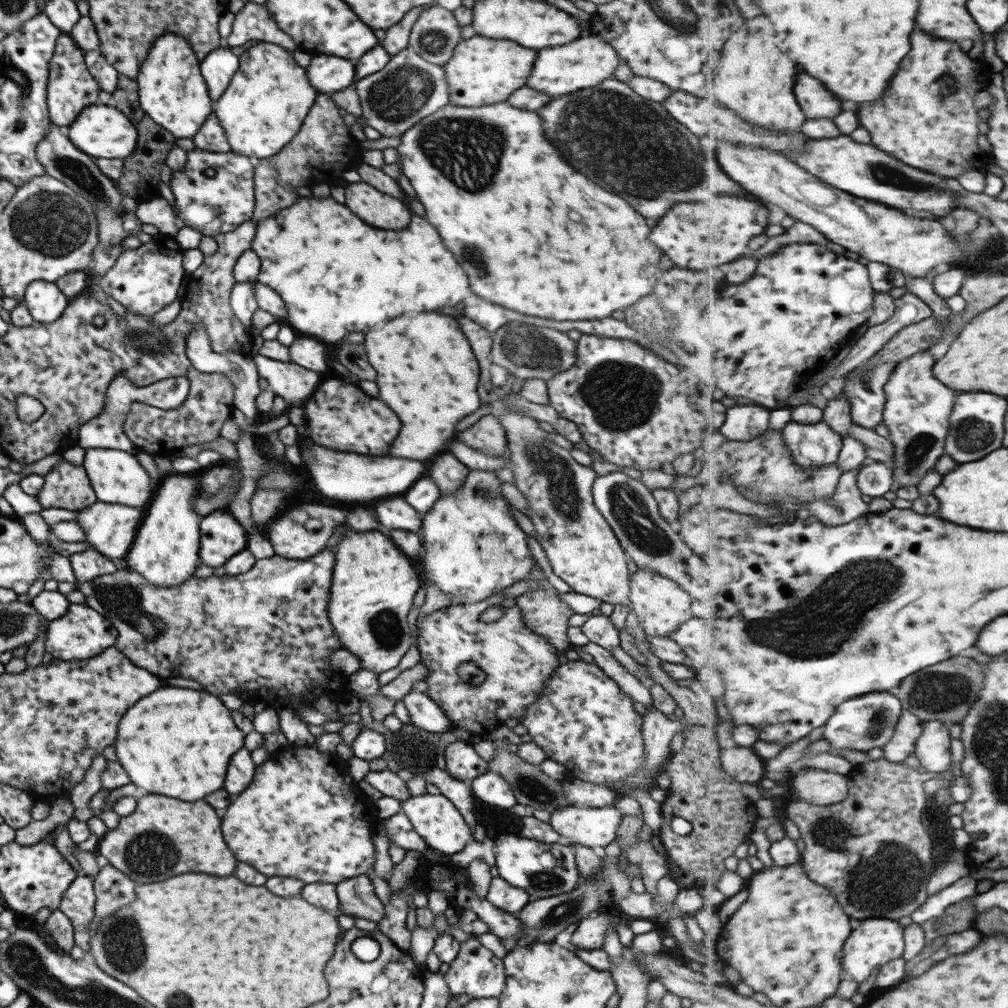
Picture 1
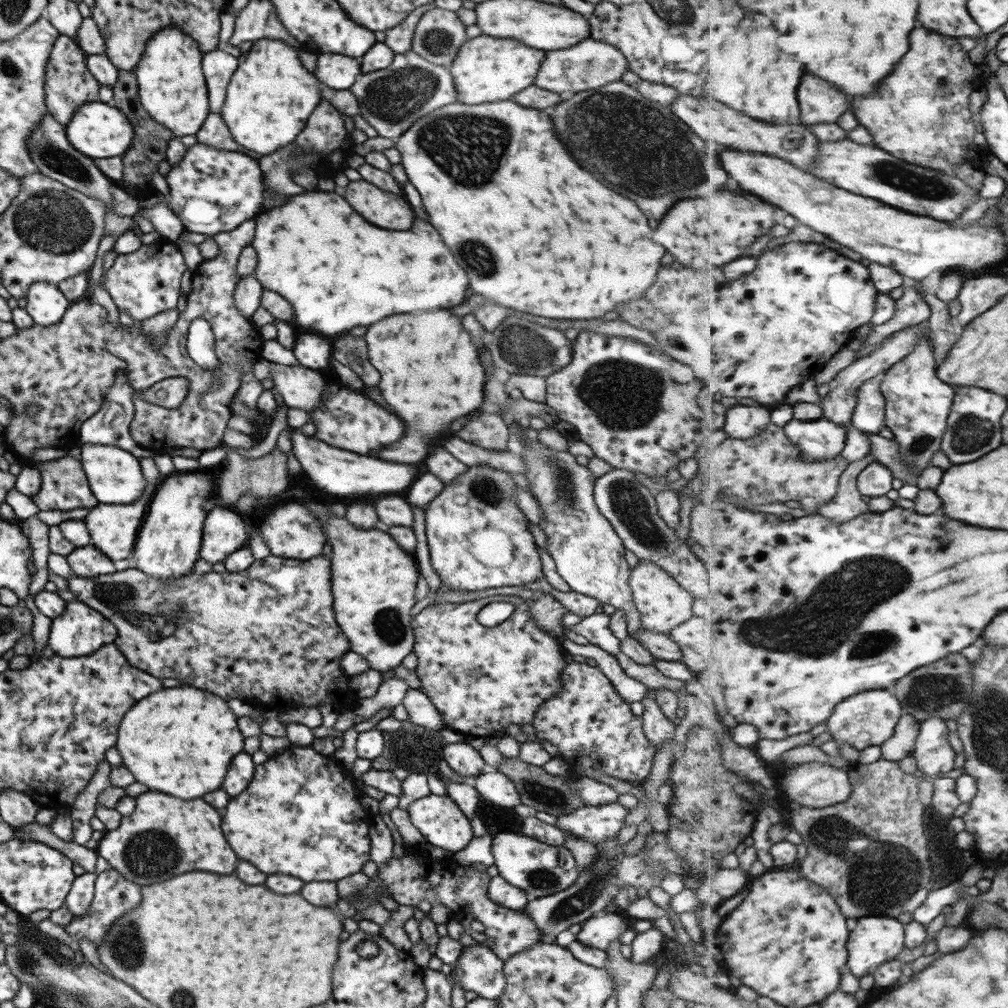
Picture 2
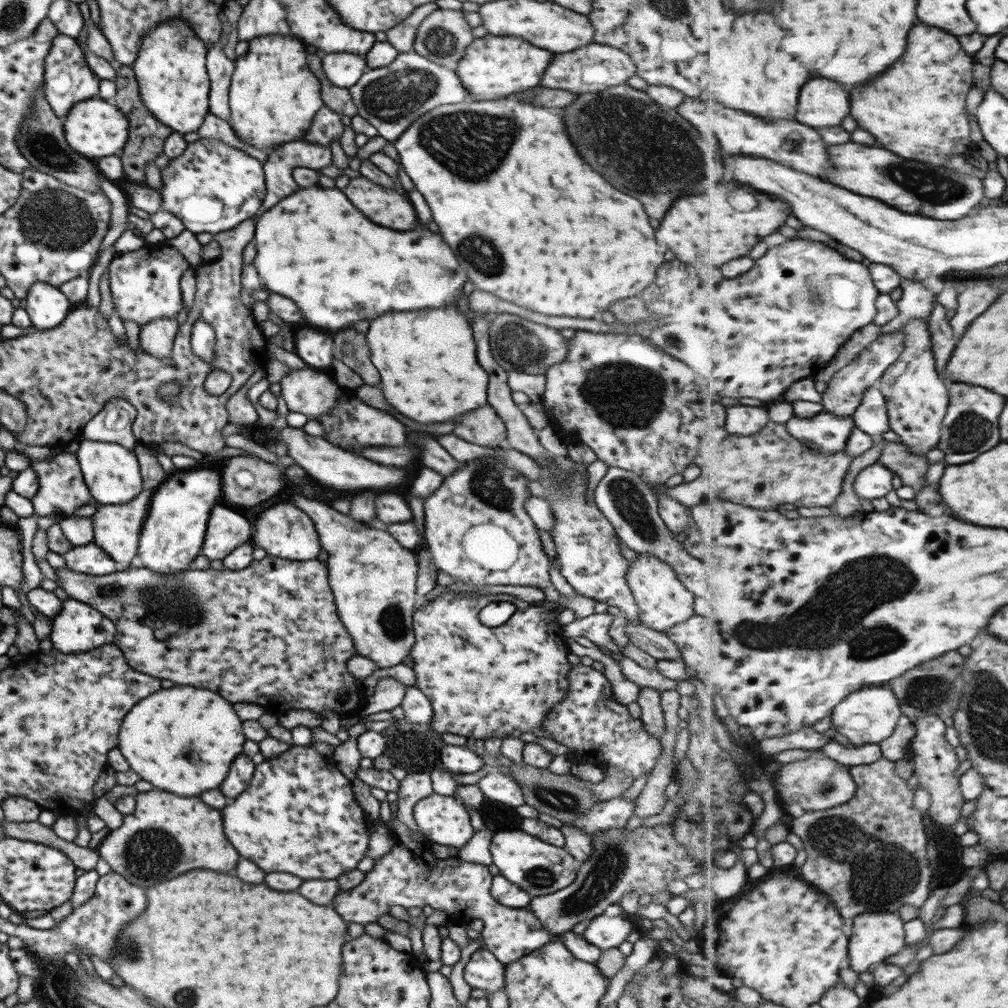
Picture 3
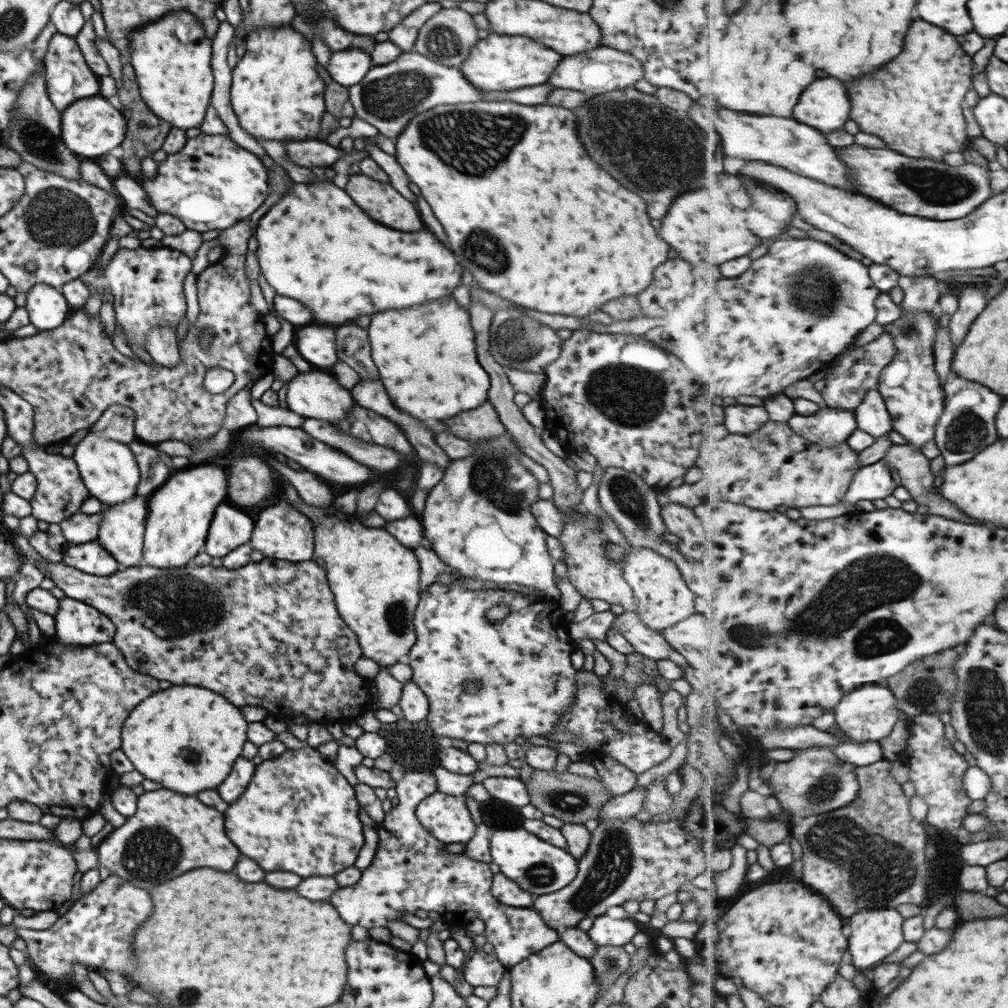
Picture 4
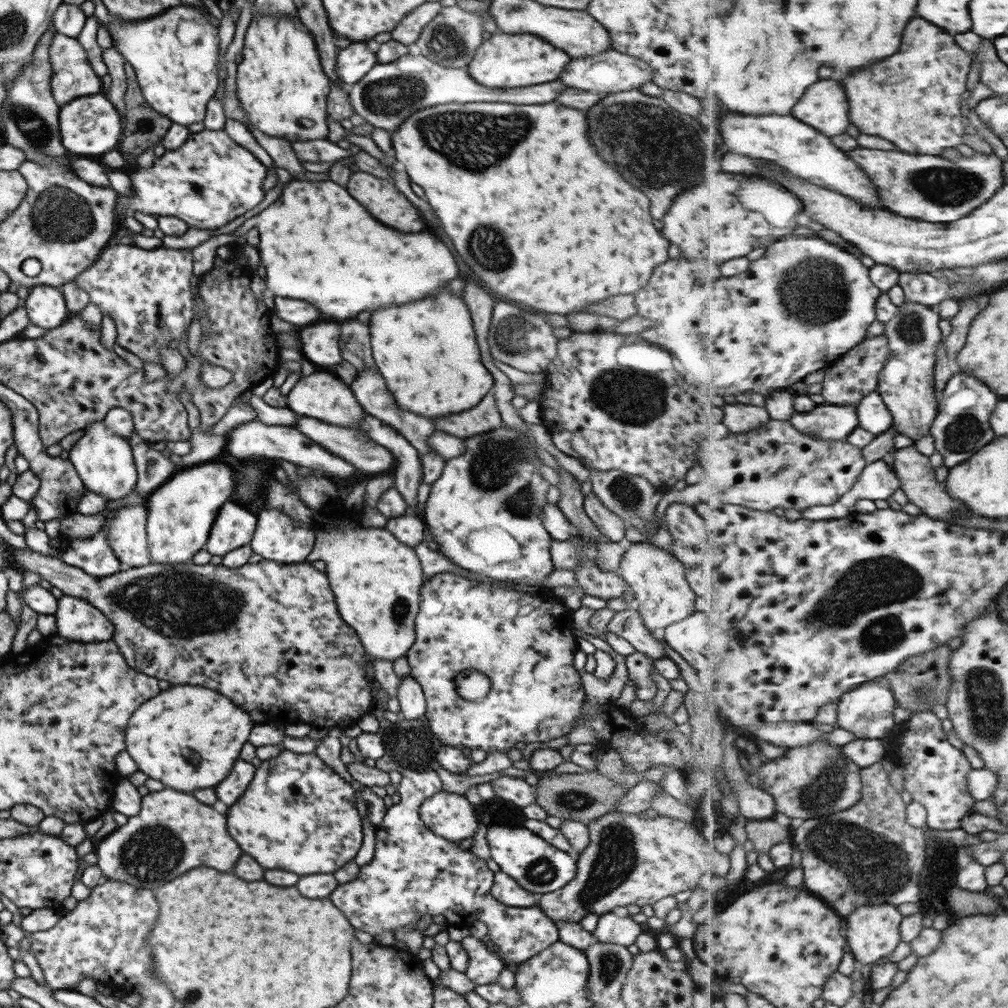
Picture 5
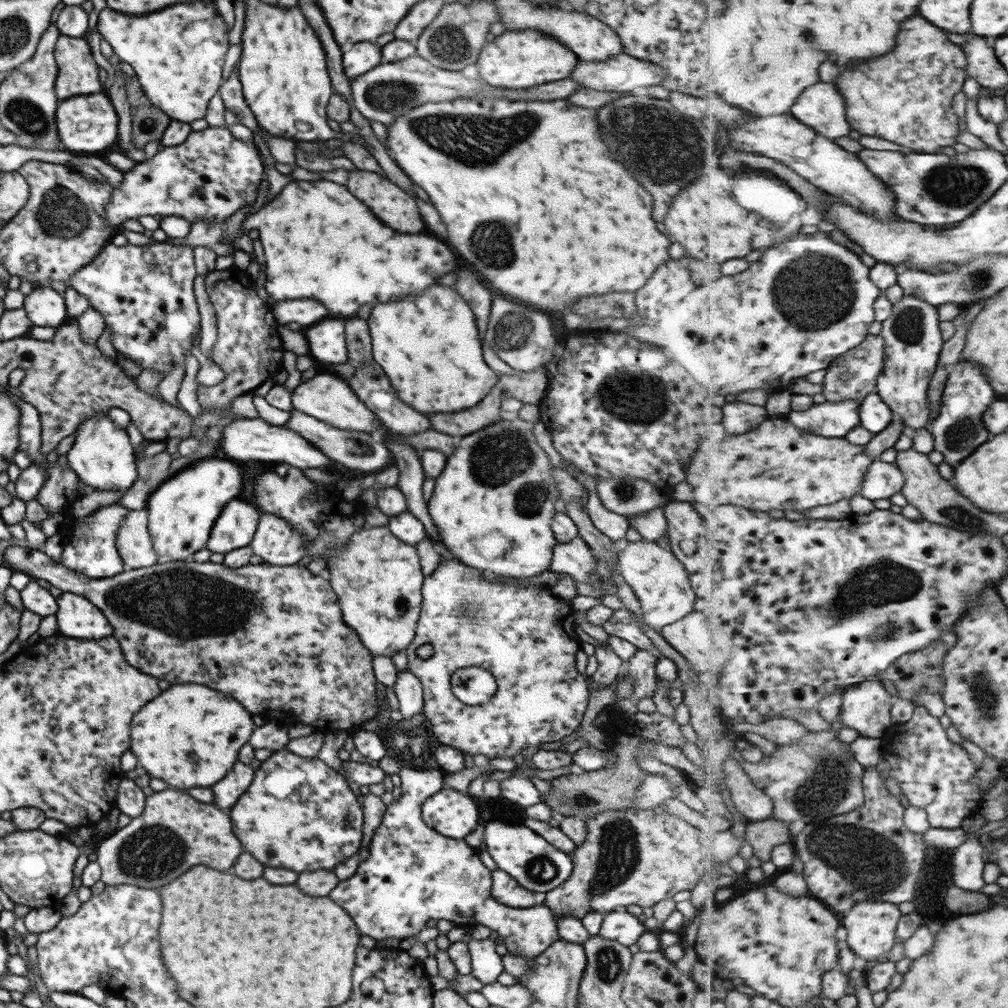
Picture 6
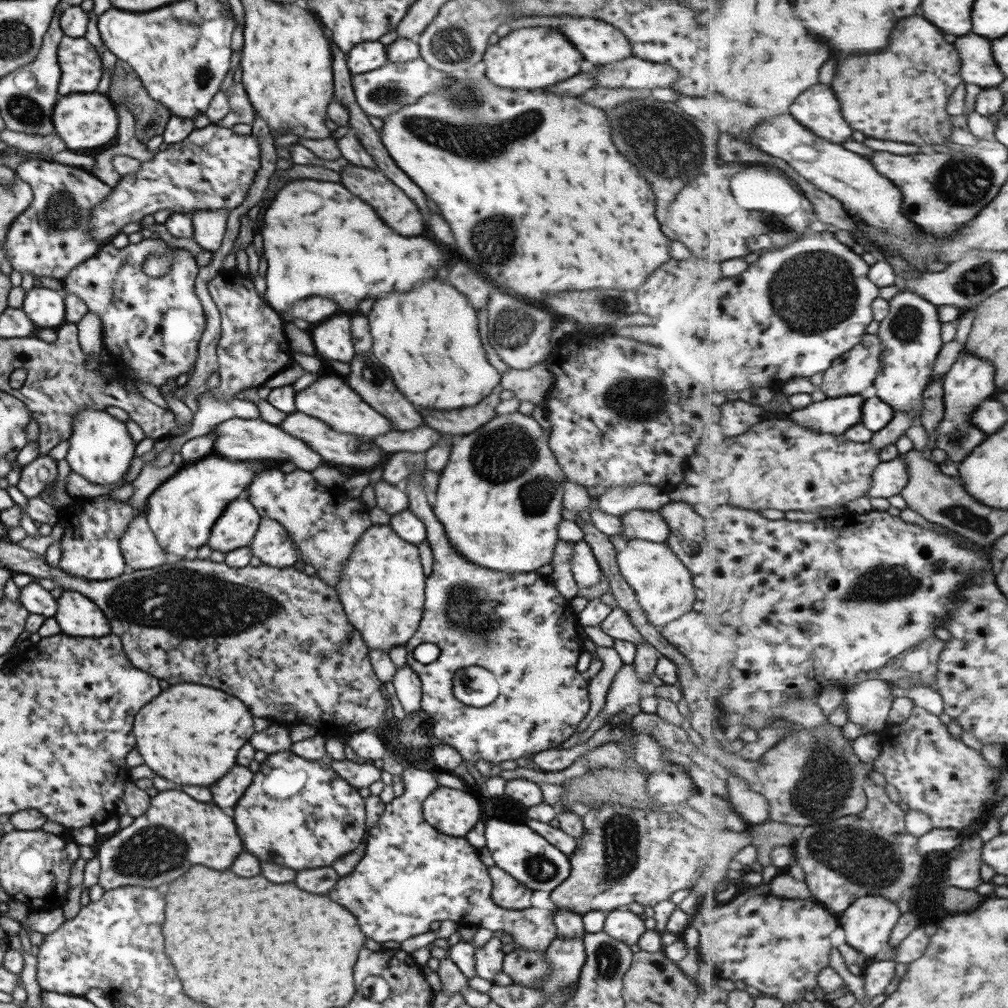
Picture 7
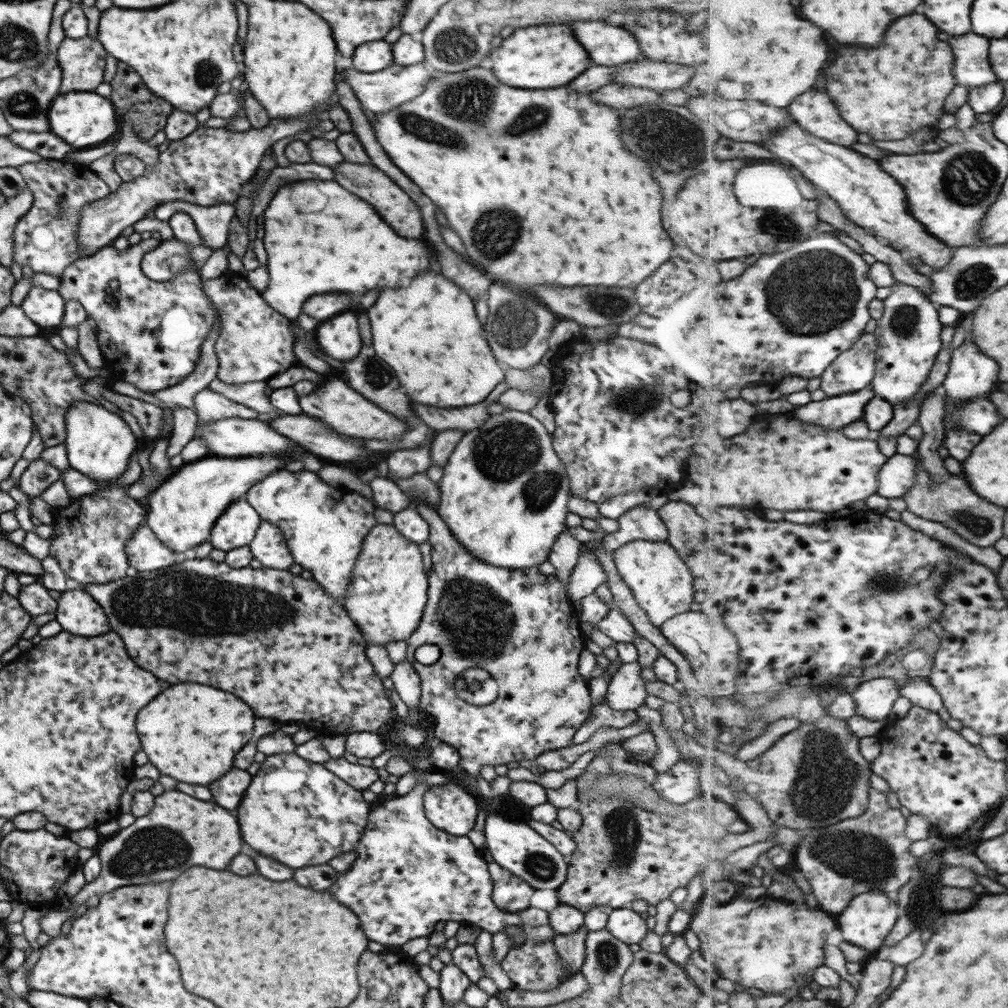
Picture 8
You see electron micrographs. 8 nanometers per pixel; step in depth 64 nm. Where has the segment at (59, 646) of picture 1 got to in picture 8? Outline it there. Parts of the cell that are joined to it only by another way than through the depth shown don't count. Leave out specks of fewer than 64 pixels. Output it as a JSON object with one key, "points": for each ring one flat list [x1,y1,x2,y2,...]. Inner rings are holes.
{"points":[[68,588,61,594,55,620,64,631,80,636,100,636,111,631,103,608,82,589]]}

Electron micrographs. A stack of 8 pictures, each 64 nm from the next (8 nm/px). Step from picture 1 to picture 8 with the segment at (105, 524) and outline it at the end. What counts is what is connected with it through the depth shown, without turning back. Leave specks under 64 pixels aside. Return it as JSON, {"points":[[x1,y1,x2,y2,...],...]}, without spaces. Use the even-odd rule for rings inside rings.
{"points":[[145,521,141,522,141,526,126,543,126,552,129,556,128,576,134,576,137,572,158,570,176,563,176,553,158,540]]}

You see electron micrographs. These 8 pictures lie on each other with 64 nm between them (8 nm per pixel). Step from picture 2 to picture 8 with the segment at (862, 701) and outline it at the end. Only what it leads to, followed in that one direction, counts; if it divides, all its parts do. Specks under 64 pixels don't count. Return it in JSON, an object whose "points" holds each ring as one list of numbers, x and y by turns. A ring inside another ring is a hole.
{"points":[[875,678,864,681,853,693,859,702,859,714,868,720,880,722,893,716,894,704,902,696,901,687,894,678]]}

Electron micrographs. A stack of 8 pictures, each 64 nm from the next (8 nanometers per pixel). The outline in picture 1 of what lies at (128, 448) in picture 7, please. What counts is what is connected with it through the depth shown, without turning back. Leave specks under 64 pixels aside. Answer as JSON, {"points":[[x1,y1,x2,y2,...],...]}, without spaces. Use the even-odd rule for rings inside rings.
{"points":[[87,448,83,467,90,479,97,500,108,504,123,504,146,509,154,497,148,472,140,465,135,455,118,449]]}

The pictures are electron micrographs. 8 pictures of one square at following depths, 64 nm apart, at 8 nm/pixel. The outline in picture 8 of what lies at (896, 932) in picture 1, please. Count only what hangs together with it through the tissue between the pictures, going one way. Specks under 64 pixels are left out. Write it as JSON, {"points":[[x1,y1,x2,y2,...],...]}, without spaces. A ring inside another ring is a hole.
{"points":[[866,891,857,896,837,919,846,941,863,947,870,952,870,956,875,956,885,945,885,940,903,914,901,906,892,900,889,894,882,891]]}

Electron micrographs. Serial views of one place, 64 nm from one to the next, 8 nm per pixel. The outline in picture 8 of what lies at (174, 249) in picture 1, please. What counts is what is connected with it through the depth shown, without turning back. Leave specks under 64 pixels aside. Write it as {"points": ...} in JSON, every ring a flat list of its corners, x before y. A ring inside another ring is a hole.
{"points":[[142,240,126,250,106,246,89,257,80,257,66,267,60,277,58,292,65,301,78,300,87,312,87,318,96,323,98,346,105,358,110,383,130,382,142,392,156,392,170,388,184,381,196,368,200,360,200,346,219,320,211,307,211,299,203,291,199,273,196,270,181,270,172,280,158,282,150,280,141,269,144,254,155,250,162,240]]}

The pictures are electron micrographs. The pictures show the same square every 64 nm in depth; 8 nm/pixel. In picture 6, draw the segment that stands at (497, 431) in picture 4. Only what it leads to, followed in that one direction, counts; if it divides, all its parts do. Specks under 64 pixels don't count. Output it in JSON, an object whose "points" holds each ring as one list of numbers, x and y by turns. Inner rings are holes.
{"points":[[494,388,480,404,474,408,462,410,462,412,452,412,452,414,430,414,430,424,434,430,440,430,444,434,450,434,457,439,466,434,472,434,476,430,482,430,488,424,498,422,504,418,504,413,500,410,501,395,503,389]]}

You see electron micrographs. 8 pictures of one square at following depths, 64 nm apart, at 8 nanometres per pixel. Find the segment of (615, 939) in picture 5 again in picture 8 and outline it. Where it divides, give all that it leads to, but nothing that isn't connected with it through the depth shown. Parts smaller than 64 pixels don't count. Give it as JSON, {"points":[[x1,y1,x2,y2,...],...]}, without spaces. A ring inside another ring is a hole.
{"points":[[626,906,612,909,605,928,627,945,639,944,650,931,640,913]]}

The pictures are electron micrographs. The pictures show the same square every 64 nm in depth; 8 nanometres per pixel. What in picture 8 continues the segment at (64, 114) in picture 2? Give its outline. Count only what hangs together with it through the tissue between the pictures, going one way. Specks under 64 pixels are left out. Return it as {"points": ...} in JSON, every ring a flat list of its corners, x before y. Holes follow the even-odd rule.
{"points":[[86,35,74,39,66,37,55,52,62,73,61,92,92,92,103,81,109,52,98,39]]}

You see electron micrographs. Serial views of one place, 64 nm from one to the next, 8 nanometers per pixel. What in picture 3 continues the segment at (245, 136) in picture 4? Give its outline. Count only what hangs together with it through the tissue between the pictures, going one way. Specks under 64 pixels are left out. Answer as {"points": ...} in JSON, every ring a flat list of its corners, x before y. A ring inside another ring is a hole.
{"points":[[220,40,207,51,207,73,210,77,209,113,224,121,230,121,229,88,235,62,226,57]]}

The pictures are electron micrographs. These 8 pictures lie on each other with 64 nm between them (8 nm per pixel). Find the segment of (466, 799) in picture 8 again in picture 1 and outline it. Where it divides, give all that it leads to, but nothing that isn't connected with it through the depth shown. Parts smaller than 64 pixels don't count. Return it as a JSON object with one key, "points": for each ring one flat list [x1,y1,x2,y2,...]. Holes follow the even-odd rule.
{"points":[[427,792,422,796,411,796,401,803,401,809,410,819,414,830,427,842,427,846,439,850,447,857,460,852,470,840,473,840,467,820,460,814,456,805,442,793,435,795]]}

